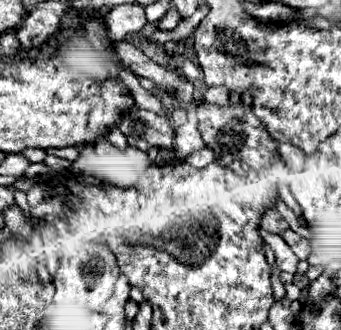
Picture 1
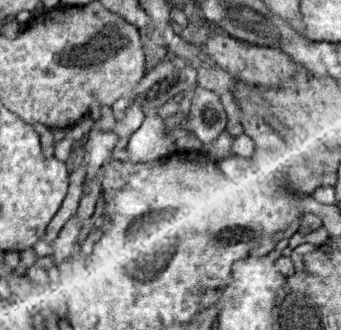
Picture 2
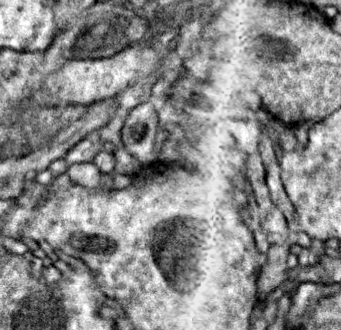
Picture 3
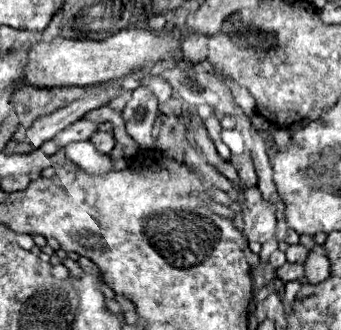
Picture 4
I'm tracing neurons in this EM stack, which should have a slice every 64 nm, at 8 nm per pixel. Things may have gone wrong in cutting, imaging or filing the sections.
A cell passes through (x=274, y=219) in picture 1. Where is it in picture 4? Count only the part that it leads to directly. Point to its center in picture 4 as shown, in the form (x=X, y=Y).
(x=246, y=169)

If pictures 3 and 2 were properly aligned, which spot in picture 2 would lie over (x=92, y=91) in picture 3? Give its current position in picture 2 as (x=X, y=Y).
(x=258, y=77)

